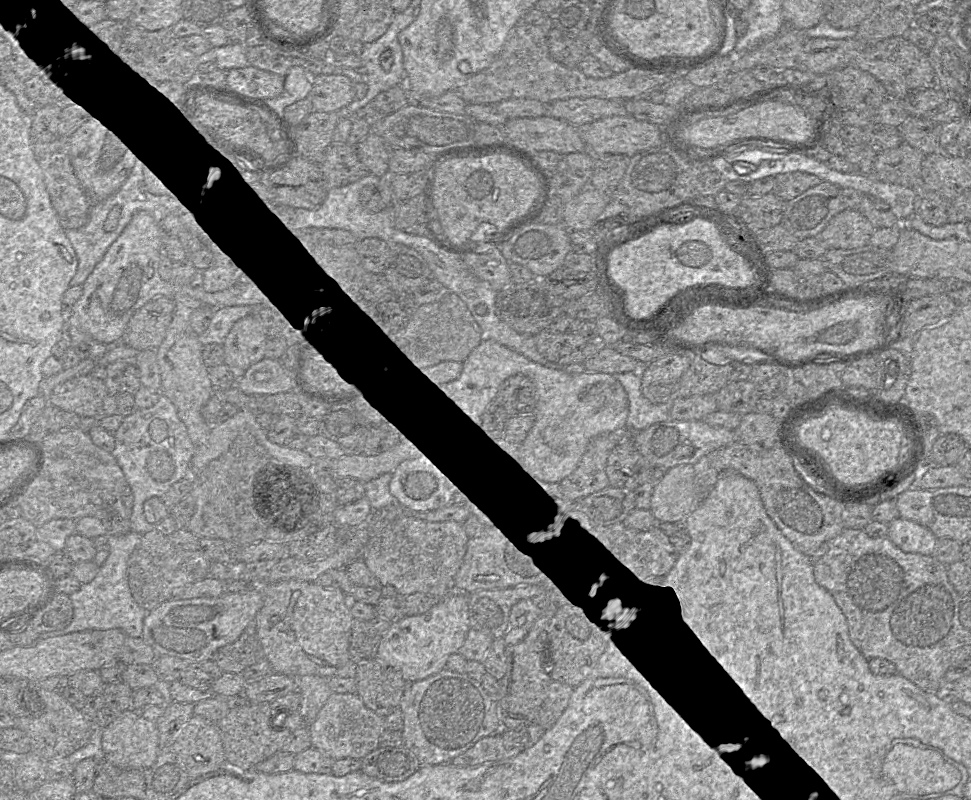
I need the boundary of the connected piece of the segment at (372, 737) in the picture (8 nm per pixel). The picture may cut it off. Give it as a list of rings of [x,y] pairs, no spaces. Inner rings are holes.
[[[332,693],[308,729],[311,735],[311,747],[333,760],[362,759],[380,746],[380,738],[387,730],[385,718],[369,709],[356,693]]]

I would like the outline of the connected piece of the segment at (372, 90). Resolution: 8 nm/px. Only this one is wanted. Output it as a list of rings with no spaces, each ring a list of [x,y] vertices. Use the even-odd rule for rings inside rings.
[[[410,6],[404,12],[395,13],[387,31],[380,38],[371,43],[363,43],[363,51],[360,57],[365,66],[366,84],[368,90],[362,99],[353,100],[345,108],[338,111],[340,114],[340,119],[341,117],[354,117],[355,113],[359,109],[372,102],[382,91],[386,91],[396,85],[406,84],[406,71],[403,66],[403,52],[398,41],[398,35],[414,21],[418,13],[419,8],[411,9]],[[384,51],[389,51],[387,52],[387,61],[389,61],[389,63],[382,59],[382,54]]]

